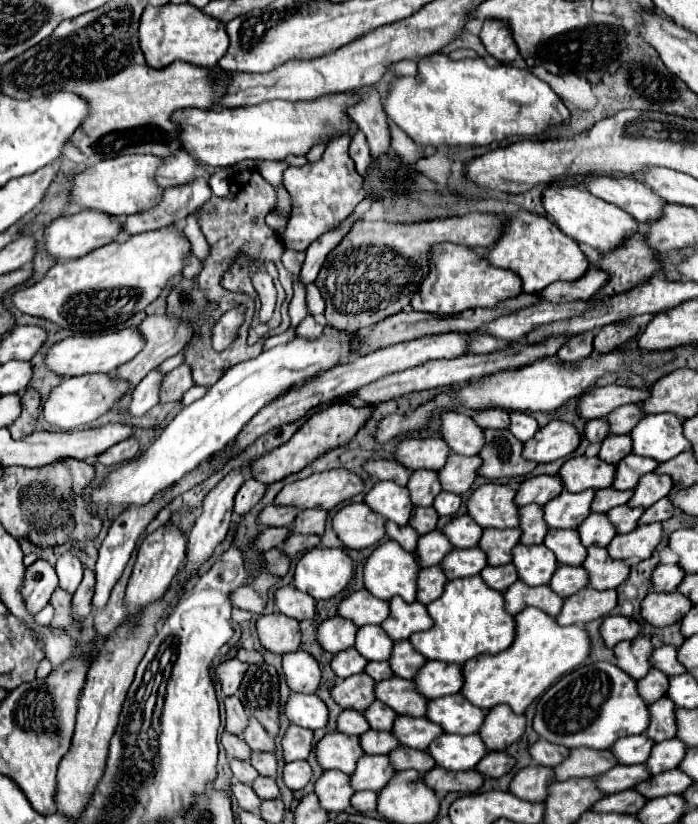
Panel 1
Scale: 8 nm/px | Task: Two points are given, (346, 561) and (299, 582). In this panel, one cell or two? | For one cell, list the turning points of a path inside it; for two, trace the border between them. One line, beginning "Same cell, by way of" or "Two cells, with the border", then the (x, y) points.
Same cell, by way of (328, 580)

